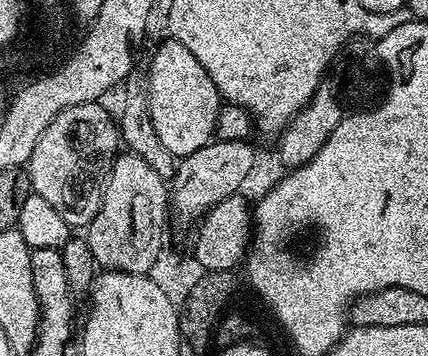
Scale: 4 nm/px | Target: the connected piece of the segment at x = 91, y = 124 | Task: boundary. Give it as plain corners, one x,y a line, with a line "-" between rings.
91,101
66,107
42,131
42,139
38,139
26,166
31,192
46,199
73,227
86,227
98,215
108,170
122,145
117,118
113,114
111,117
102,106
100,101

